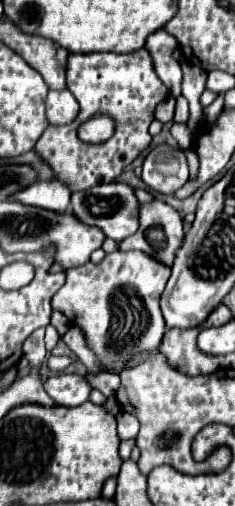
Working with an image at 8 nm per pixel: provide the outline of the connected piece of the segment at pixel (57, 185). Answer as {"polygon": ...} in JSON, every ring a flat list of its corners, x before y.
{"polygon":[[62,180,36,182,36,184,28,186,28,190,22,190,16,196,16,200,24,202,24,204,50,208,50,210,66,210,70,206,70,198,72,198,72,190]]}

